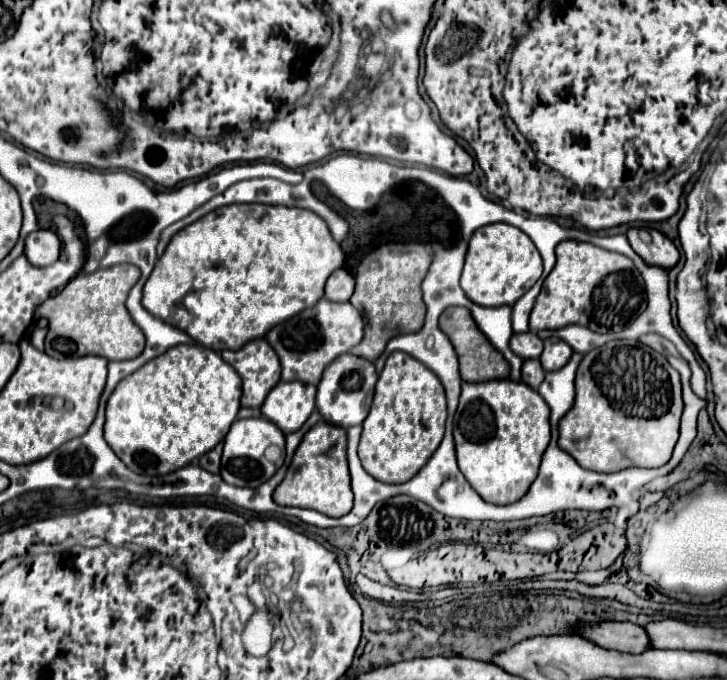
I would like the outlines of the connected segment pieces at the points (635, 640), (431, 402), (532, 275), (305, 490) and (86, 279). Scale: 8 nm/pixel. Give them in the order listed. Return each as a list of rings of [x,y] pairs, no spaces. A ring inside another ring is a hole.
[[[601,623],[601,627],[587,631],[585,637],[599,647],[621,653],[645,653],[647,649],[651,649],[647,631],[633,623]]]
[[[403,351],[391,353],[375,385],[371,411],[363,421],[359,443],[363,469],[383,483],[409,481],[439,447],[445,433],[445,421],[445,389],[437,375]]]
[[[493,223],[477,229],[469,241],[469,251],[461,275],[461,289],[481,307],[513,305],[527,293],[543,273],[543,263],[533,241],[517,227]]]
[[[319,421],[305,433],[301,445],[297,447],[293,461],[287,469],[285,479],[273,491],[273,499],[279,505],[315,509],[327,517],[343,517],[353,507],[353,491],[347,469],[347,435],[345,429]]]
[[[125,263],[109,269],[99,269],[91,275],[79,273],[77,277],[73,277],[61,293],[49,297],[37,307],[39,317],[49,319],[45,353],[55,359],[101,355],[109,361],[123,361],[141,355],[141,351],[145,349],[145,335],[133,323],[125,307],[125,299],[137,279],[137,267]]]

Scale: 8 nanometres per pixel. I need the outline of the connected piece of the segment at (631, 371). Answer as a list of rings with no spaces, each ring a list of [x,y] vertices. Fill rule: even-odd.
[[[609,341],[583,357],[575,387],[575,405],[559,423],[559,447],[573,455],[581,467],[599,473],[615,473],[627,467],[663,467],[671,459],[679,439],[683,399],[679,373],[663,355],[639,341]]]

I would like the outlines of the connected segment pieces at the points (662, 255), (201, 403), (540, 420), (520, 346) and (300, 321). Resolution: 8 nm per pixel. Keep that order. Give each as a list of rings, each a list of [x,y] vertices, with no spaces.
[[[629,229],[627,237],[629,237],[629,243],[631,243],[633,251],[639,257],[643,257],[643,261],[647,265],[657,265],[657,267],[663,267],[663,269],[675,267],[677,261],[679,261],[679,251],[671,243],[671,239],[665,237],[663,233],[655,231],[655,229],[649,229],[649,235],[651,235],[651,243],[647,245],[641,239],[641,231],[639,229]]]
[[[177,345],[127,375],[107,401],[105,441],[135,473],[165,475],[221,443],[237,417],[241,377],[203,345]]]
[[[511,379],[463,383],[453,435],[465,479],[487,503],[509,505],[529,491],[539,473],[541,457],[551,439],[549,405],[535,389]]]
[[[515,333],[511,337],[511,349],[521,359],[537,359],[543,351],[543,341],[535,333]]]
[[[321,299],[315,307],[309,307],[299,315],[275,325],[267,333],[267,341],[281,359],[281,379],[317,385],[325,367],[333,359],[343,353],[349,353],[357,343],[361,343],[363,327],[363,317],[351,303],[333,303],[329,299]]]

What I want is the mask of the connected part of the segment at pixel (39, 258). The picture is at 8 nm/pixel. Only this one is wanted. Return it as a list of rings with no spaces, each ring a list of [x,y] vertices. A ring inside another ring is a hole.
[[[39,229],[33,235],[29,235],[29,239],[25,239],[25,257],[31,265],[47,267],[59,259],[59,251],[61,241],[57,233],[49,229]]]

